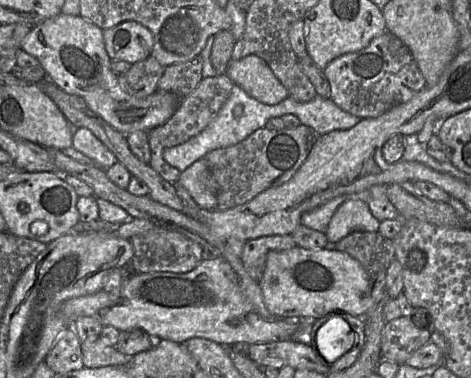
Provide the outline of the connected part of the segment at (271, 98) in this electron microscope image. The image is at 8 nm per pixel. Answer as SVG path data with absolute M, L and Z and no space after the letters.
M256 55L231 61L225 74L249 96L263 104L276 105L289 97L287 89L268 64Z

